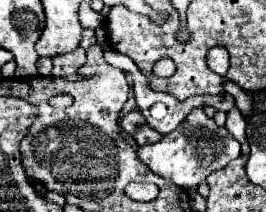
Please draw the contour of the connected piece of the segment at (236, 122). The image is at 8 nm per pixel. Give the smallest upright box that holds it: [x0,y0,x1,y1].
[225,107,250,157]

